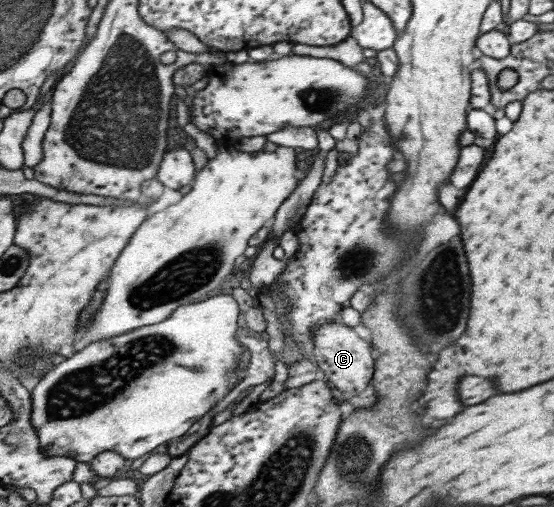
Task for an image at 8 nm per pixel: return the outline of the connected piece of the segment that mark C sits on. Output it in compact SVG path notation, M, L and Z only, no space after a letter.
M341 319L324 321L313 334L313 338L312 354L331 385L354 396L364 392L372 384L376 372L376 361L372 356L374 348L371 341L366 342L360 334L356 334L353 326L347 325Z

